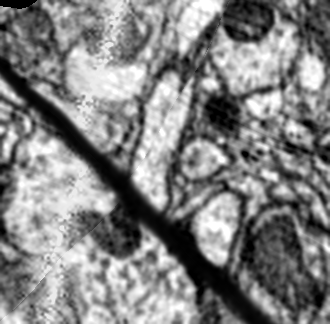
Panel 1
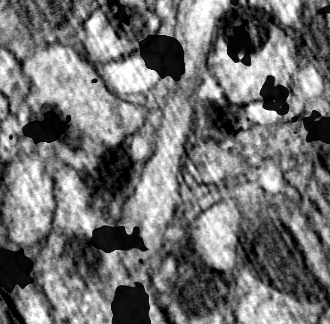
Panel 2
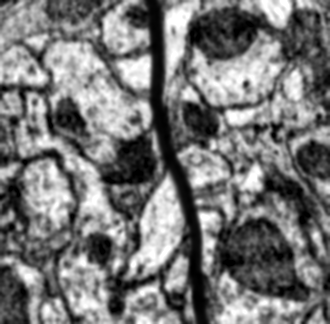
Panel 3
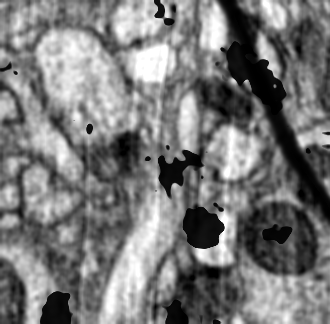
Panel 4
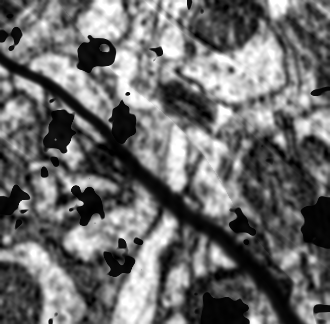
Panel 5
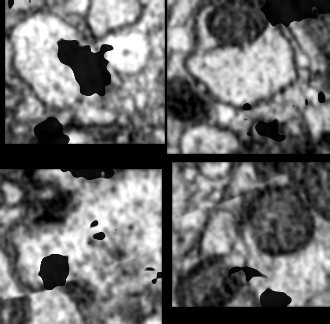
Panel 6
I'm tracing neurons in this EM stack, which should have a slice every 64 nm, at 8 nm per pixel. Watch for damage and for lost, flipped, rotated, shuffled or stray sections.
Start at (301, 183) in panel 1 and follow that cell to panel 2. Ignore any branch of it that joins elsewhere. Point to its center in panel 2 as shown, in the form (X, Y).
(322, 226)

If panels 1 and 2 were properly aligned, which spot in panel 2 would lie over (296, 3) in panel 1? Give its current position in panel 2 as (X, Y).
(290, 19)

